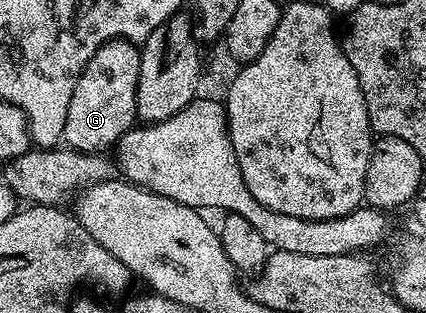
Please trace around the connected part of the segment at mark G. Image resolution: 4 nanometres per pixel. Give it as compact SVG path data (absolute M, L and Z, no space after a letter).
M107 41L86 63L66 111L63 144L79 153L99 153L111 150L120 136L137 124L136 88L140 70L140 49L131 41Z

